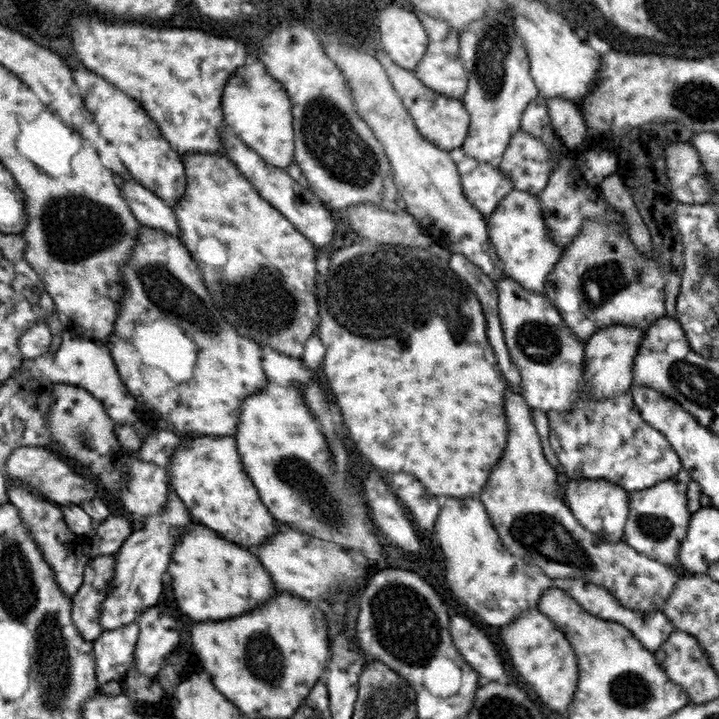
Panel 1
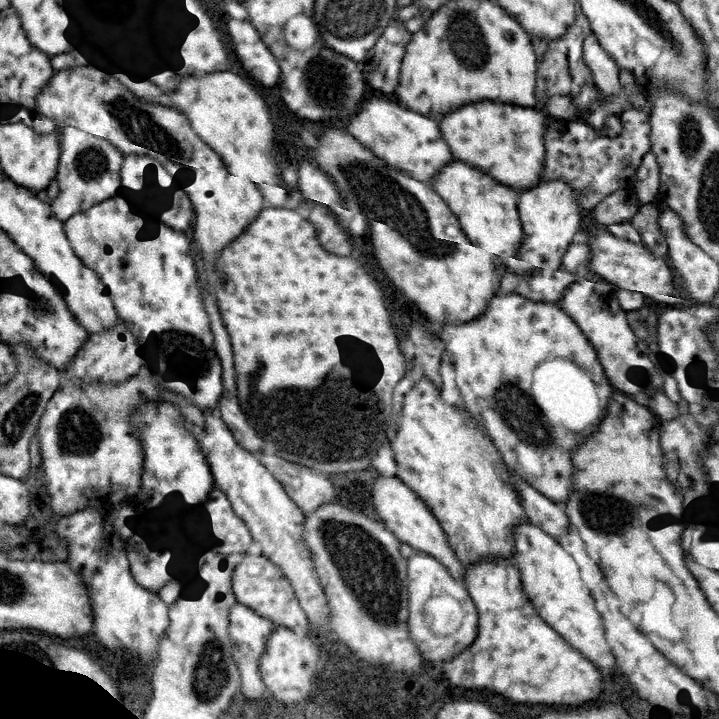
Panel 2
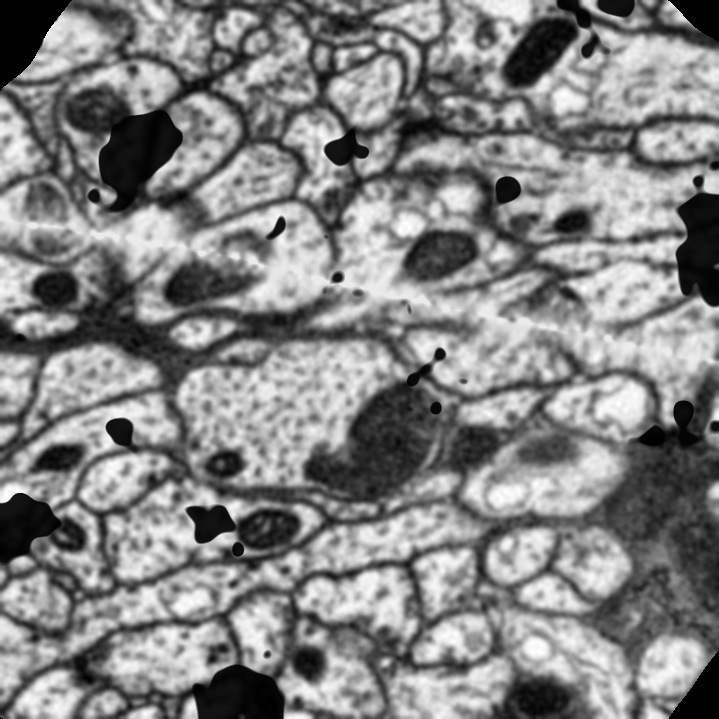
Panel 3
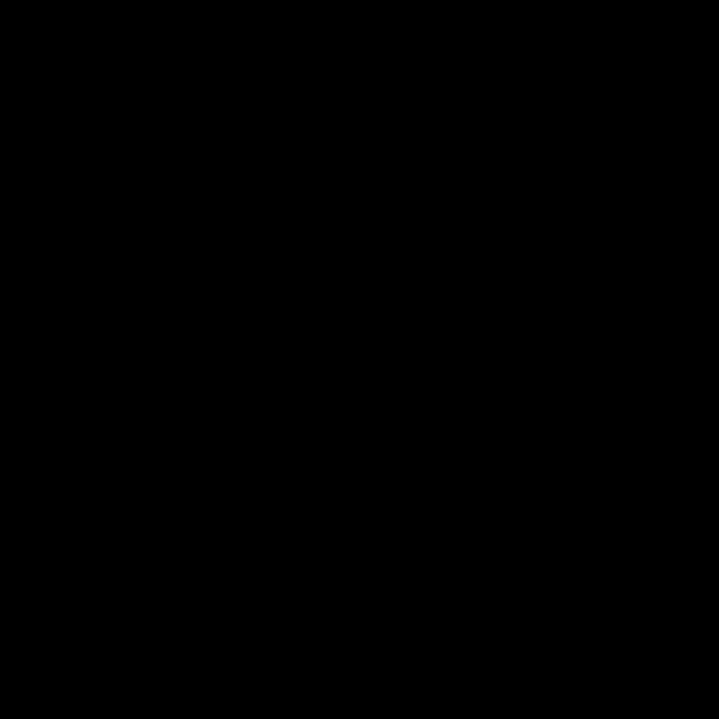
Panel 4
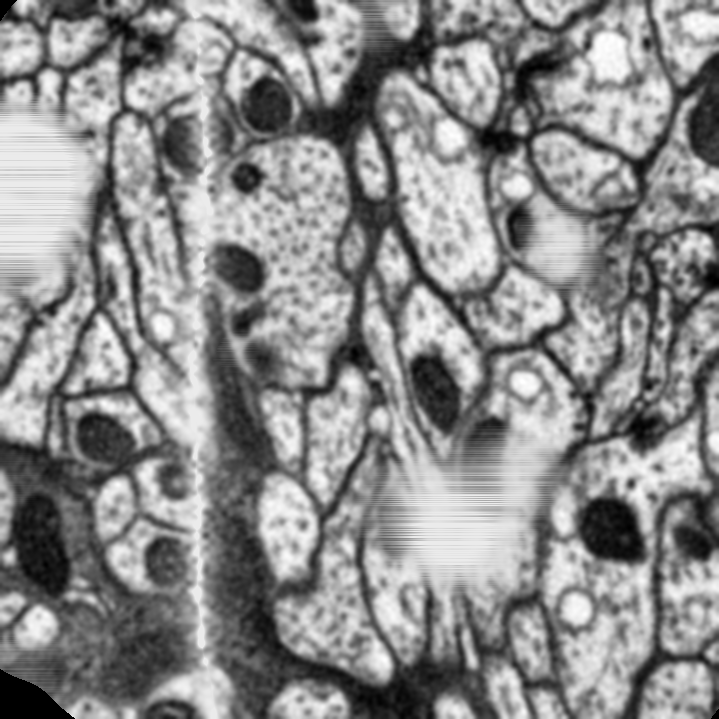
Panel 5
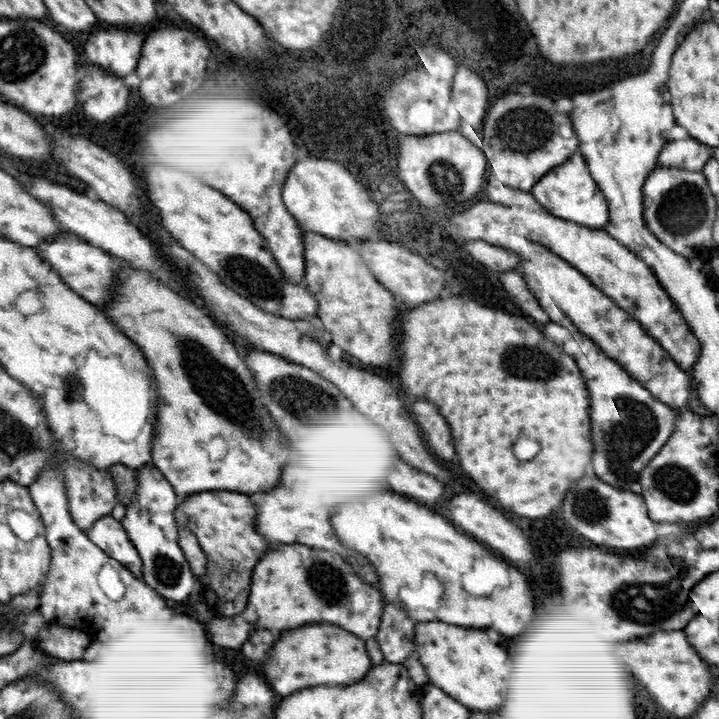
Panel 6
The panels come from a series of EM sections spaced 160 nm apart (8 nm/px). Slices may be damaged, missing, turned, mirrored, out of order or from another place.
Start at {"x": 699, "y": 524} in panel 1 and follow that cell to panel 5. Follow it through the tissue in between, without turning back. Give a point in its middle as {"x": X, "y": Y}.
{"x": 71, "y": 42}

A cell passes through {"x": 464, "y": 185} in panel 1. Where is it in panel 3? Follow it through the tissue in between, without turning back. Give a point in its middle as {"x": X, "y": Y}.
{"x": 446, "y": 578}

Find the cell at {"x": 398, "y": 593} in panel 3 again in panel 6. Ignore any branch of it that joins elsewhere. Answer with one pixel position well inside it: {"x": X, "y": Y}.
{"x": 568, "y": 191}

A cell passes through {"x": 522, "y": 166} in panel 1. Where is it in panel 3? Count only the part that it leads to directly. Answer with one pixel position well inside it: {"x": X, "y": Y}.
{"x": 464, "y": 637}

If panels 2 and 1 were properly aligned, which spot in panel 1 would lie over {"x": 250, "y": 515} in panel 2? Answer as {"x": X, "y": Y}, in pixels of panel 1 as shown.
{"x": 464, "y": 195}

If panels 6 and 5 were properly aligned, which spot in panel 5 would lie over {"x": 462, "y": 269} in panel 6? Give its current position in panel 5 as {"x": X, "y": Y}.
{"x": 217, "y": 370}

